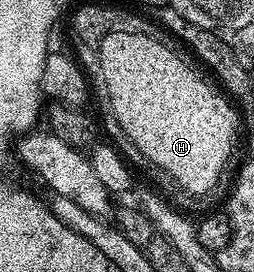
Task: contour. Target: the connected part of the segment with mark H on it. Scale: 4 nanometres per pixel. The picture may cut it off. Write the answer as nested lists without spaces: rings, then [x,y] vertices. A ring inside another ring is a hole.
[[[117,31],[108,33],[100,41],[102,56],[98,59],[98,71],[102,74],[102,87],[110,102],[110,111],[119,129],[130,138],[131,145],[152,166],[159,167],[168,178],[174,179],[176,186],[183,187],[188,194],[206,195],[217,185],[238,143],[235,104],[217,86],[214,88],[212,84],[205,83],[180,56],[174,55],[172,48],[165,47],[158,39],[150,38],[149,34]]]

